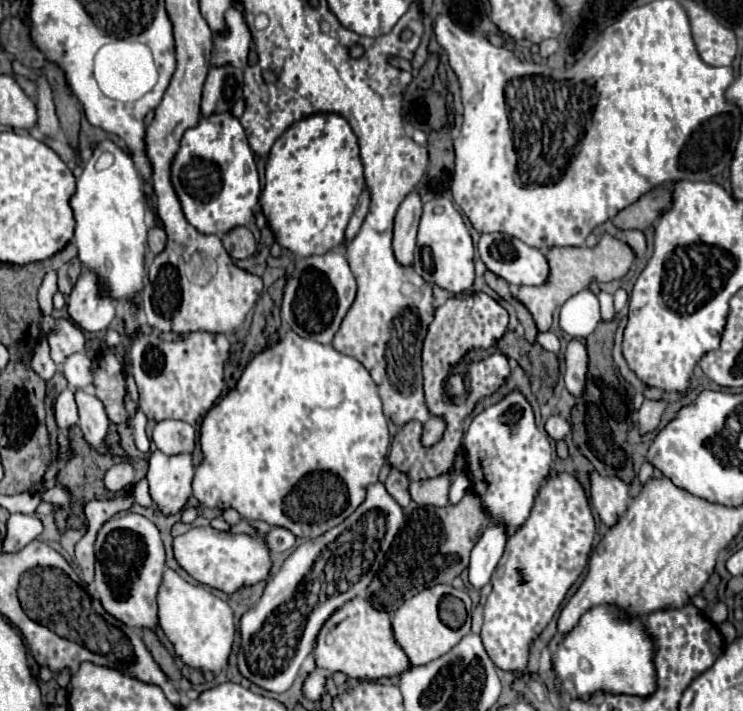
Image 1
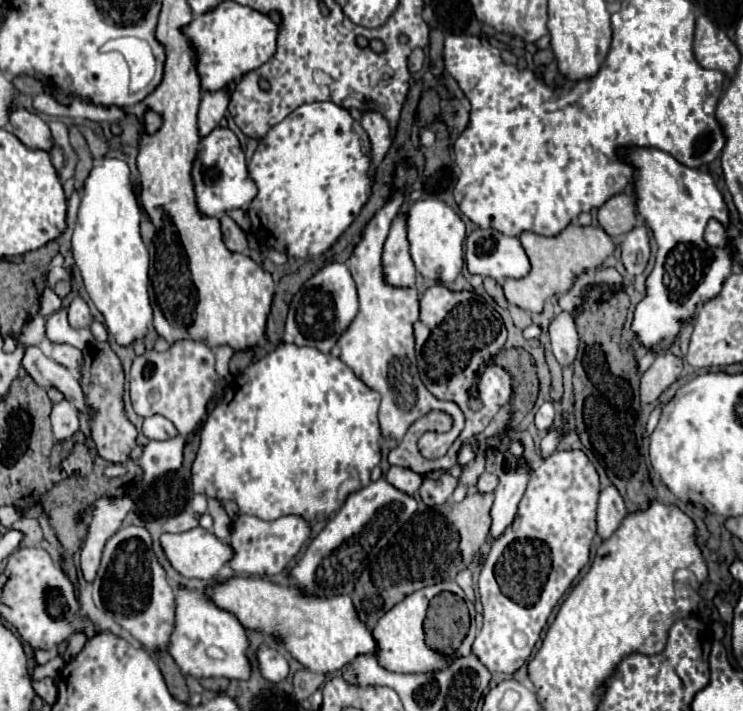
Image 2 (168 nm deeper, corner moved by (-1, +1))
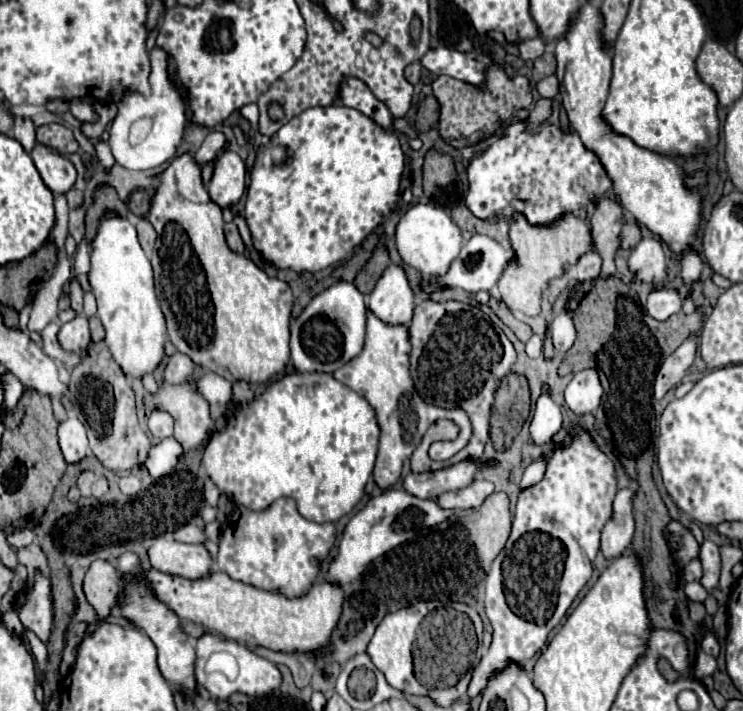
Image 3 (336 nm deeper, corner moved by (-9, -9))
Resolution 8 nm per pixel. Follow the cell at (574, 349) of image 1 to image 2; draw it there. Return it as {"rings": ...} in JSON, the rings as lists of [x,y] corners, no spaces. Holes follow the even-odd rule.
{"rings":[[[559,312],[551,324],[549,324],[549,336],[551,336],[551,350],[559,364],[571,364],[577,354],[579,336],[575,330],[575,322],[571,318],[571,312]]]}

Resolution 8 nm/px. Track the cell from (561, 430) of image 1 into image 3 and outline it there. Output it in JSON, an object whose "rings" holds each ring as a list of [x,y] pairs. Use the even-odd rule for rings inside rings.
{"rings":[[[543,394],[537,400],[535,414],[531,420],[531,438],[539,446],[547,446],[553,442],[553,436],[561,430],[561,408],[547,396]]]}

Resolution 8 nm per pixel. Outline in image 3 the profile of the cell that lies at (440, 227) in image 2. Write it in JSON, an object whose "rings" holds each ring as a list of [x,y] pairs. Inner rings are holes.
{"rings":[[[417,204],[409,208],[403,214],[401,222],[397,224],[397,232],[395,232],[395,242],[397,242],[403,262],[431,278],[447,274],[447,268],[451,268],[451,260],[459,256],[461,240],[463,240],[461,230],[451,220],[451,216],[445,210],[431,204]]]}

